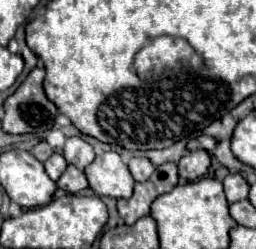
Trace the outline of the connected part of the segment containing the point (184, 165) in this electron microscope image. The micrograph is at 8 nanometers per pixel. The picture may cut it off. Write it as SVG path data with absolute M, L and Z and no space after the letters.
M192 151L188 155L184 155L180 161L178 161L178 175L186 181L196 181L200 177L206 175L210 167L210 155L208 151Z

